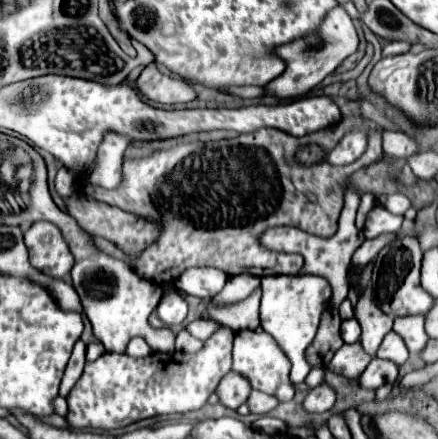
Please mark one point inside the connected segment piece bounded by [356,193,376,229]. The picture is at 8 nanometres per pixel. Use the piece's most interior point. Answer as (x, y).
(368, 201)

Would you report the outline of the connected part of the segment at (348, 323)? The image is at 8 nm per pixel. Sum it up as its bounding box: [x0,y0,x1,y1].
[342,319,360,343]

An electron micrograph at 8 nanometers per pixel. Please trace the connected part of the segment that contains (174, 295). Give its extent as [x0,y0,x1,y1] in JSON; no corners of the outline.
[156,289,188,327]

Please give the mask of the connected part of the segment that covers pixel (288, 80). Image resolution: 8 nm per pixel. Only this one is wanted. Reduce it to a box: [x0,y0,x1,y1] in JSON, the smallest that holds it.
[266,5,358,99]

